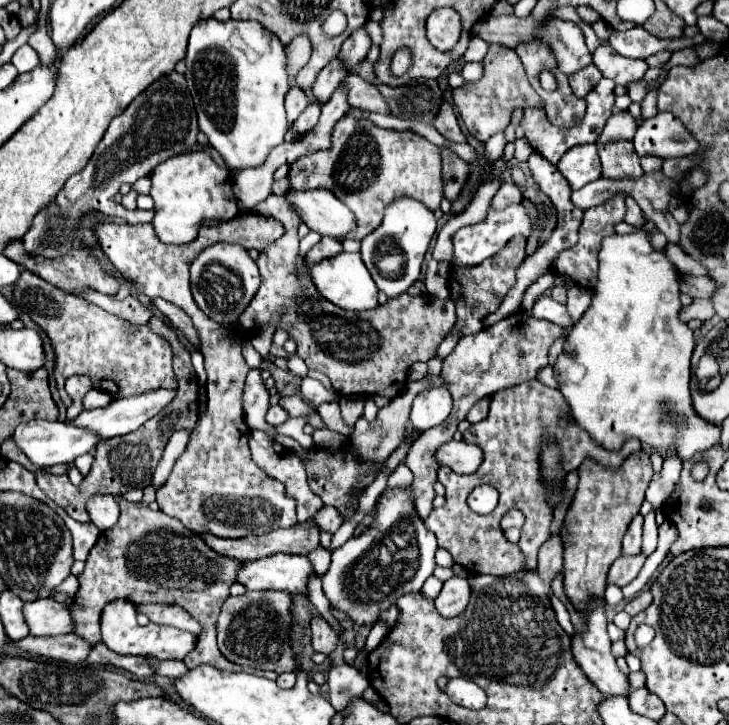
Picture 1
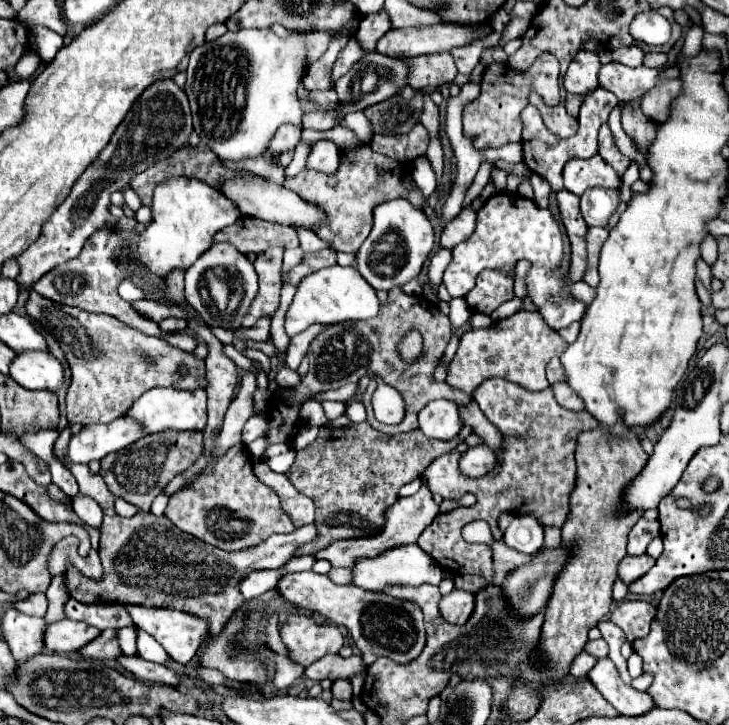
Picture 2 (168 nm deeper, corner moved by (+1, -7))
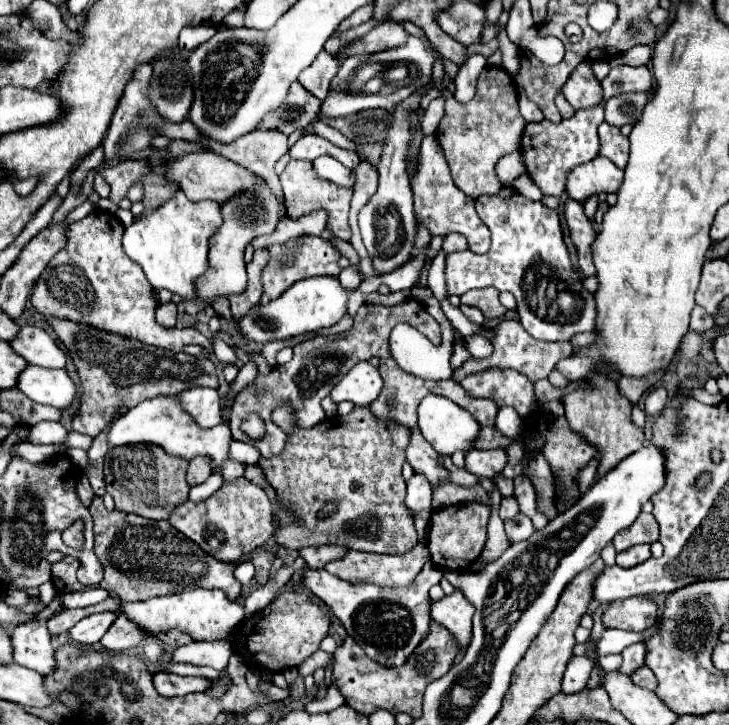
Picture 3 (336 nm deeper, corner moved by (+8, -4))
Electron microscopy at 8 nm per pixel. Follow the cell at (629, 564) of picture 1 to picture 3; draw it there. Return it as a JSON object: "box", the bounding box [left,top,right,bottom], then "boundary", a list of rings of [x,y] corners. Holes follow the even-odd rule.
{"box":[616,544,650,568],"boundary":[[[640,544],[640,546],[632,546],[624,552],[620,552],[616,556],[616,564],[622,568],[632,568],[644,560],[650,558],[650,544]]]}

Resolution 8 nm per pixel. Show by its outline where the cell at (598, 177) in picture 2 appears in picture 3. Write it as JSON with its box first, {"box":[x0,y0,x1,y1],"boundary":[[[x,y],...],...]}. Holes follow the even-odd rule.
{"box":[566,156,624,202],"boundary":[[[598,156],[596,160],[582,164],[568,174],[566,192],[572,200],[584,202],[600,192],[616,192],[622,184],[622,176],[624,172],[620,168],[616,168],[608,158]]]}

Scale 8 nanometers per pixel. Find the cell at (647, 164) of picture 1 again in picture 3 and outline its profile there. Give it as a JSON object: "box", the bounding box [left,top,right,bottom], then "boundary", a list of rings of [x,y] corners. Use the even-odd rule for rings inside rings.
{"box":[604,92,648,126],"boundary":[[[634,92],[634,94],[620,94],[604,104],[604,120],[608,120],[612,126],[624,126],[624,124],[636,124],[640,120],[644,106],[648,102],[646,92]]]}

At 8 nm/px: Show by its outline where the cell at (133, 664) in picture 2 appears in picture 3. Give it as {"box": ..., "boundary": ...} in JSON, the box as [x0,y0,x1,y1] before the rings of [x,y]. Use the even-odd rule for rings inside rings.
{"box":[154,672,212,696],"boundary":[[[156,672],[154,674],[154,686],[162,696],[184,696],[184,694],[192,694],[192,692],[206,692],[208,688],[212,688],[212,682],[196,676],[178,676],[178,674],[162,674]]]}

